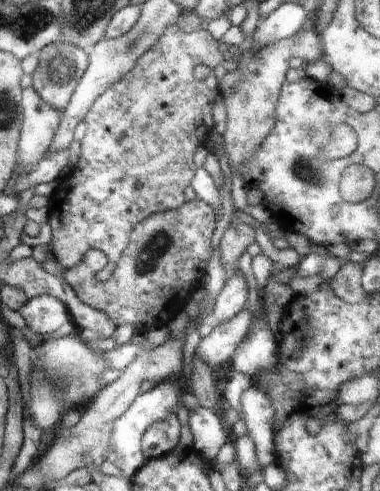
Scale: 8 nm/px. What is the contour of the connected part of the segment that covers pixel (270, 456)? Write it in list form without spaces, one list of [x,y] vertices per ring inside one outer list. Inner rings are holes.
[[[252,385],[241,395],[241,415],[247,427],[247,435],[253,439],[259,463],[258,474],[271,463],[275,462],[275,443],[273,443],[273,421],[275,421],[275,407],[271,397],[255,389]]]

